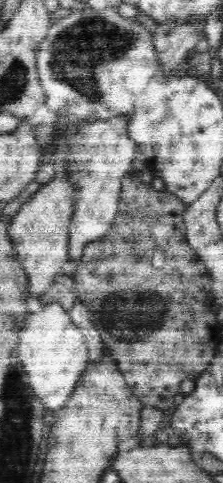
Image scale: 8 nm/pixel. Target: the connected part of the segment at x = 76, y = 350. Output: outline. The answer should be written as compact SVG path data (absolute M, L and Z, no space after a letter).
M57 302L38 305L27 317L19 335L17 353L17 365L28 373L29 384L36 397L40 397L42 403L53 412L64 407L70 399L90 359L88 349L84 345L83 330L72 322L68 310Z

